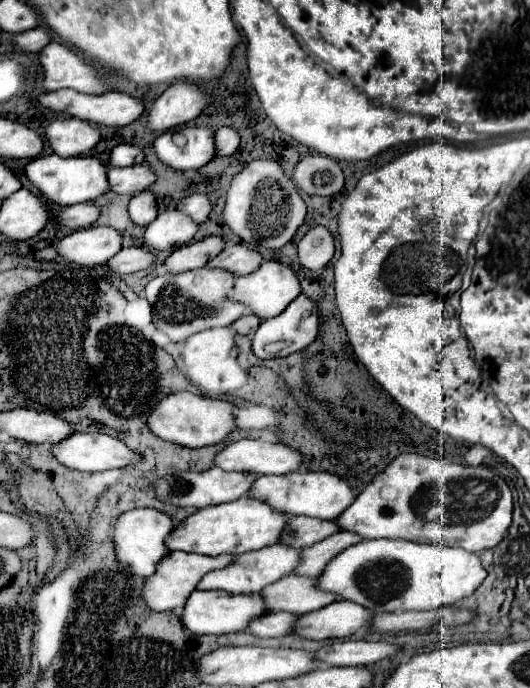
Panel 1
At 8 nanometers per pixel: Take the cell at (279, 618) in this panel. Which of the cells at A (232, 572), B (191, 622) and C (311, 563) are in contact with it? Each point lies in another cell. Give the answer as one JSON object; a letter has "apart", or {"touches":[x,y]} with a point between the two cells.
{"A":"apart","B":{"touches":[254,619]},"C":"apart"}

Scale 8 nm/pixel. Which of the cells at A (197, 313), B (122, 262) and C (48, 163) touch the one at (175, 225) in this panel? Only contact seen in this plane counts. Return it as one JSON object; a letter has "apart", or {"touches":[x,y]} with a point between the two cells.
{"A":"apart","B":{"touches":[149,248]},"C":"apart"}

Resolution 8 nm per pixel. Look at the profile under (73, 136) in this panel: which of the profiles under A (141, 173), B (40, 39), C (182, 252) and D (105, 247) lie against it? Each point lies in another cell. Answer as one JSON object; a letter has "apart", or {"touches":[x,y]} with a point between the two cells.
{"A":"apart","B":"apart","C":"apart","D":"apart"}

